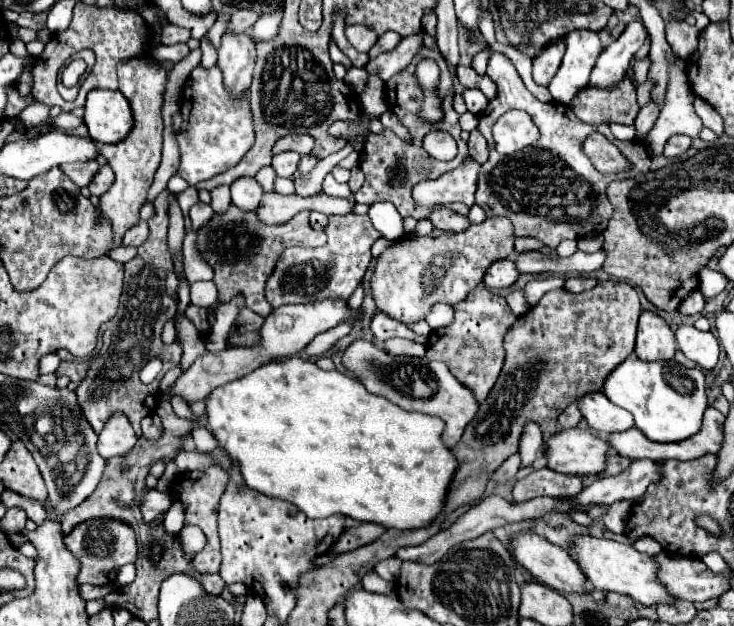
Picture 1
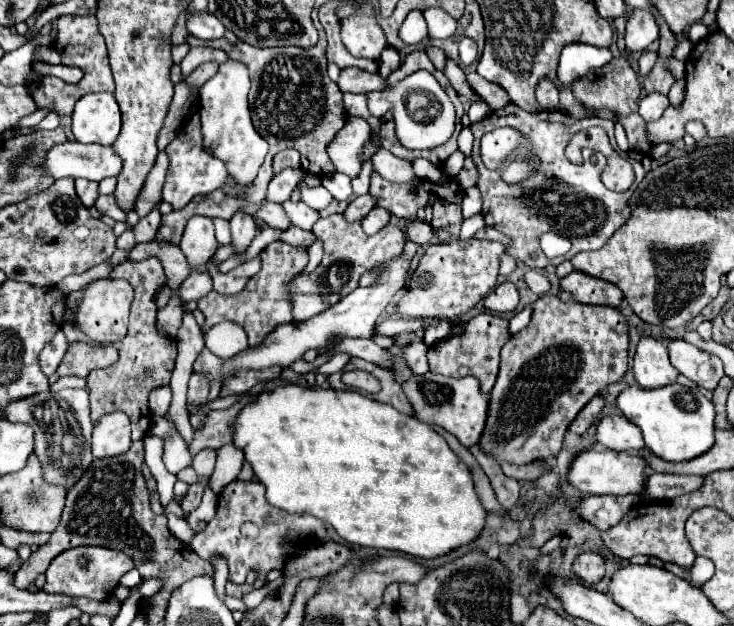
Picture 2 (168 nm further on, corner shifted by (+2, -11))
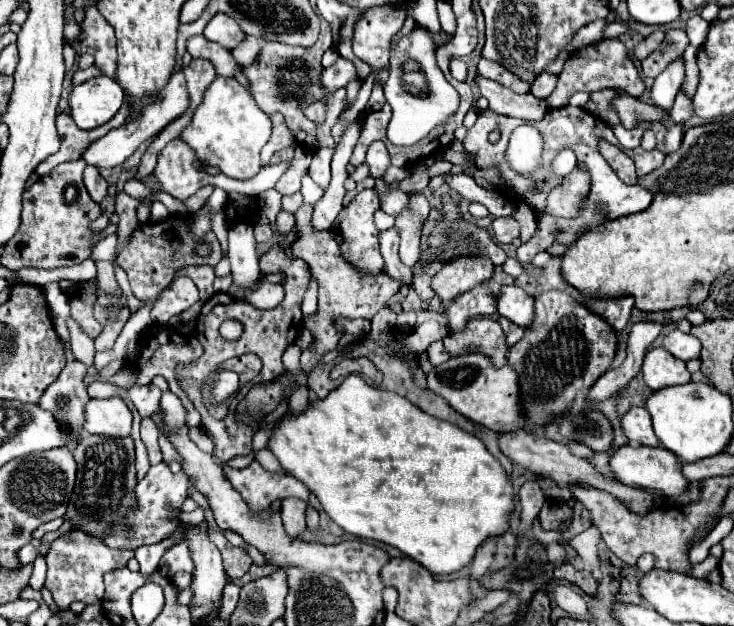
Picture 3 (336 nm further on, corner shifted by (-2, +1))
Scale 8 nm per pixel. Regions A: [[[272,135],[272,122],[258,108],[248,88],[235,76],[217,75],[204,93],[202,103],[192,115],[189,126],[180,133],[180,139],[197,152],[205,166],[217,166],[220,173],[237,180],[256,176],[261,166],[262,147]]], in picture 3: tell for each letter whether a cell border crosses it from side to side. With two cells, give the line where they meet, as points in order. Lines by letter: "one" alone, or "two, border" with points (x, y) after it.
A: one

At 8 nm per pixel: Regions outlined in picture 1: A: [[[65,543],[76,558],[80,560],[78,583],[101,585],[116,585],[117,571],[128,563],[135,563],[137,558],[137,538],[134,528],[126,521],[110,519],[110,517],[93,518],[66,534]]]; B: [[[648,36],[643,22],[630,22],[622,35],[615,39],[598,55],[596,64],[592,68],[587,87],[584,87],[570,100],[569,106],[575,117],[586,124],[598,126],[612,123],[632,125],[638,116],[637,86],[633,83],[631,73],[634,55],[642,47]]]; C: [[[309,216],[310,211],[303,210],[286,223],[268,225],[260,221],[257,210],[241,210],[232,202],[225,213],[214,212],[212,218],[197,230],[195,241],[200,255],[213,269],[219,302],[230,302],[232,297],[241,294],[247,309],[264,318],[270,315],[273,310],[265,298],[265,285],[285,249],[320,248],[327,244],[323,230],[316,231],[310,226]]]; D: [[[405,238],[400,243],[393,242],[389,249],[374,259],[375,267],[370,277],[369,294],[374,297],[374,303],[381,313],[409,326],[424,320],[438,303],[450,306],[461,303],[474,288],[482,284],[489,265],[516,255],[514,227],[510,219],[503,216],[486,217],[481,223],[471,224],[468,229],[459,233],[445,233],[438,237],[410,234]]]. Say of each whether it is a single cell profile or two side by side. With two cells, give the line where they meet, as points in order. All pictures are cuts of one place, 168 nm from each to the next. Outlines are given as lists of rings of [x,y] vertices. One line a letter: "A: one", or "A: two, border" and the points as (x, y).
A: one
B: two, border (629, 75), (614, 88), (587, 87)
C: one
D: one

